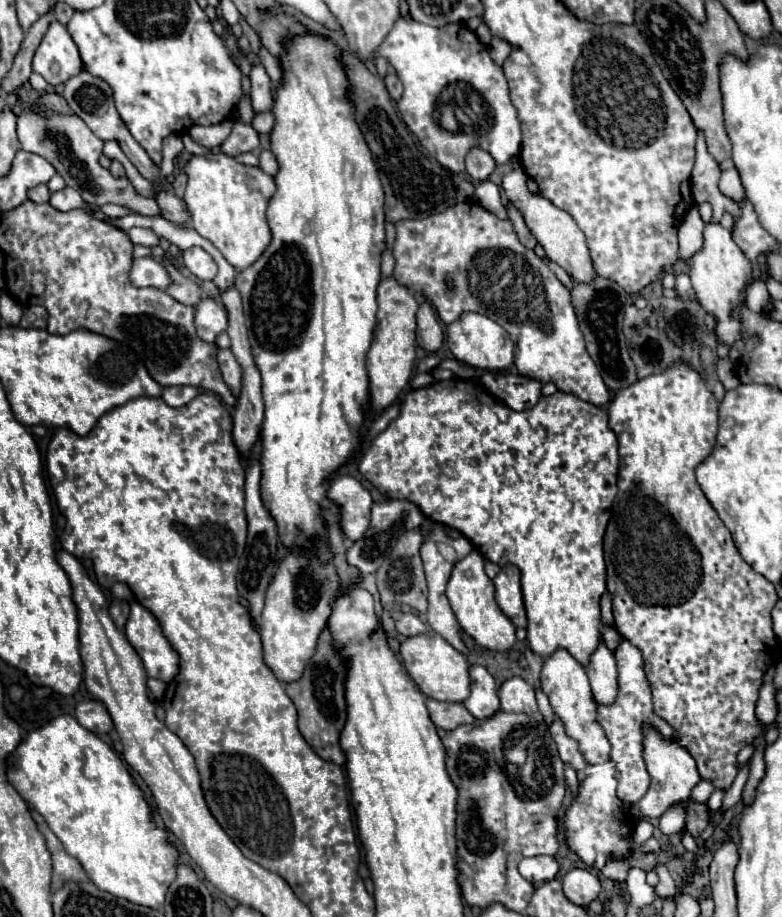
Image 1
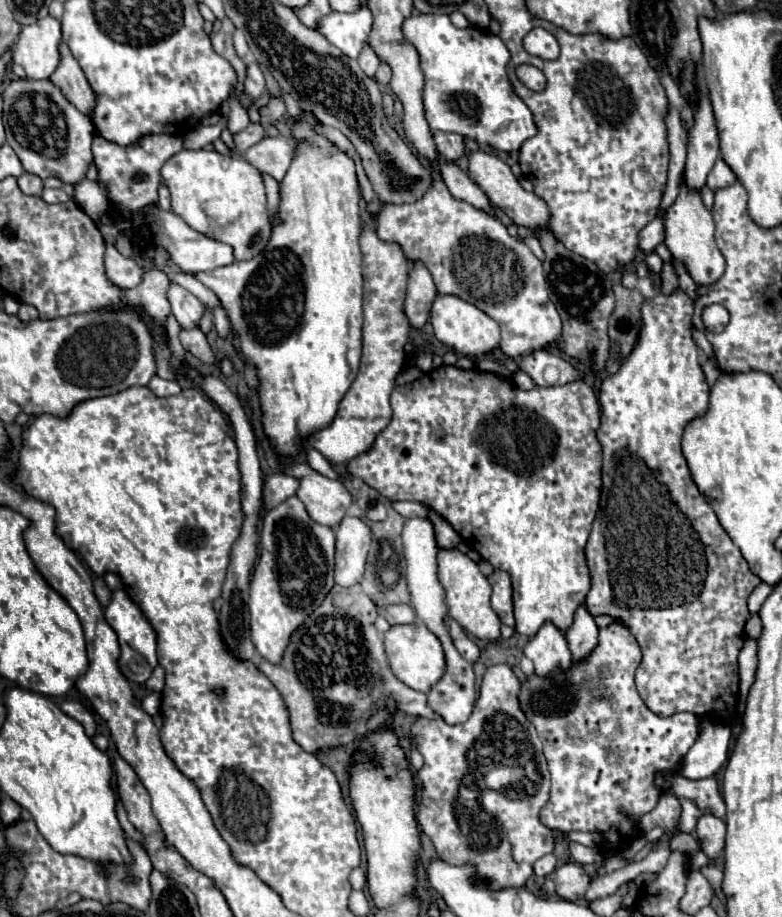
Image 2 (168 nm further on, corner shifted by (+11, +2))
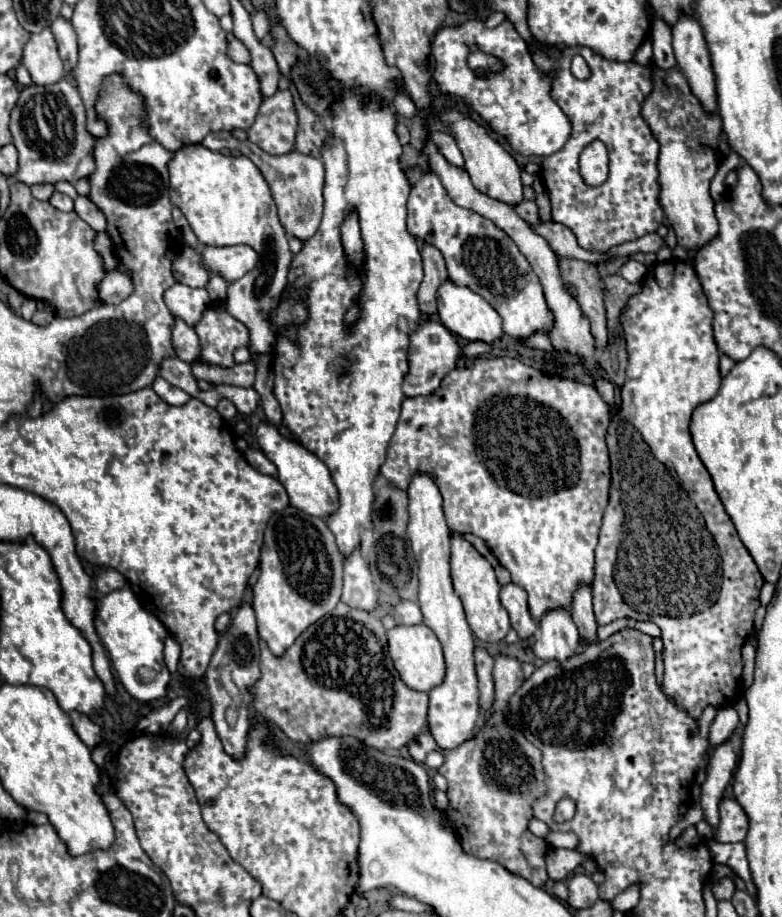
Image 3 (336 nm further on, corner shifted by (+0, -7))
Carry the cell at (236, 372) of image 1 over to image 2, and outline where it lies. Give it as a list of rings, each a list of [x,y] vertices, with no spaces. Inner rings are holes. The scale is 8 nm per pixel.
[[[194,327],[194,329],[180,329],[180,343],[186,351],[190,351],[196,359],[200,359],[204,365],[216,365],[214,353],[208,345],[206,335]]]

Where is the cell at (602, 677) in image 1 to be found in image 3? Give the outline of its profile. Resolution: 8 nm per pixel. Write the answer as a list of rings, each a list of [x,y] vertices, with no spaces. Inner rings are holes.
[[[581,586],[575,596],[573,596],[573,606],[571,606],[571,618],[579,630],[581,640],[587,644],[597,642],[597,620],[593,614],[593,604],[591,604],[591,586]]]

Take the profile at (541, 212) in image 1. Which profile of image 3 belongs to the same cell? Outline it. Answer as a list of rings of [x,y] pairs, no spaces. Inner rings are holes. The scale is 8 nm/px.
[[[445,110],[441,114],[441,118],[449,124],[455,140],[457,140],[457,146],[461,148],[463,152],[463,158],[465,158],[465,170],[469,172],[471,176],[471,182],[473,186],[499,200],[499,202],[505,202],[509,206],[519,206],[525,198],[523,198],[523,184],[521,184],[521,170],[517,166],[517,162],[513,160],[513,156],[509,152],[505,152],[501,148],[501,144],[497,144],[485,128],[481,128],[477,122],[473,122],[471,118],[467,118],[465,114],[461,114],[459,110]]]

